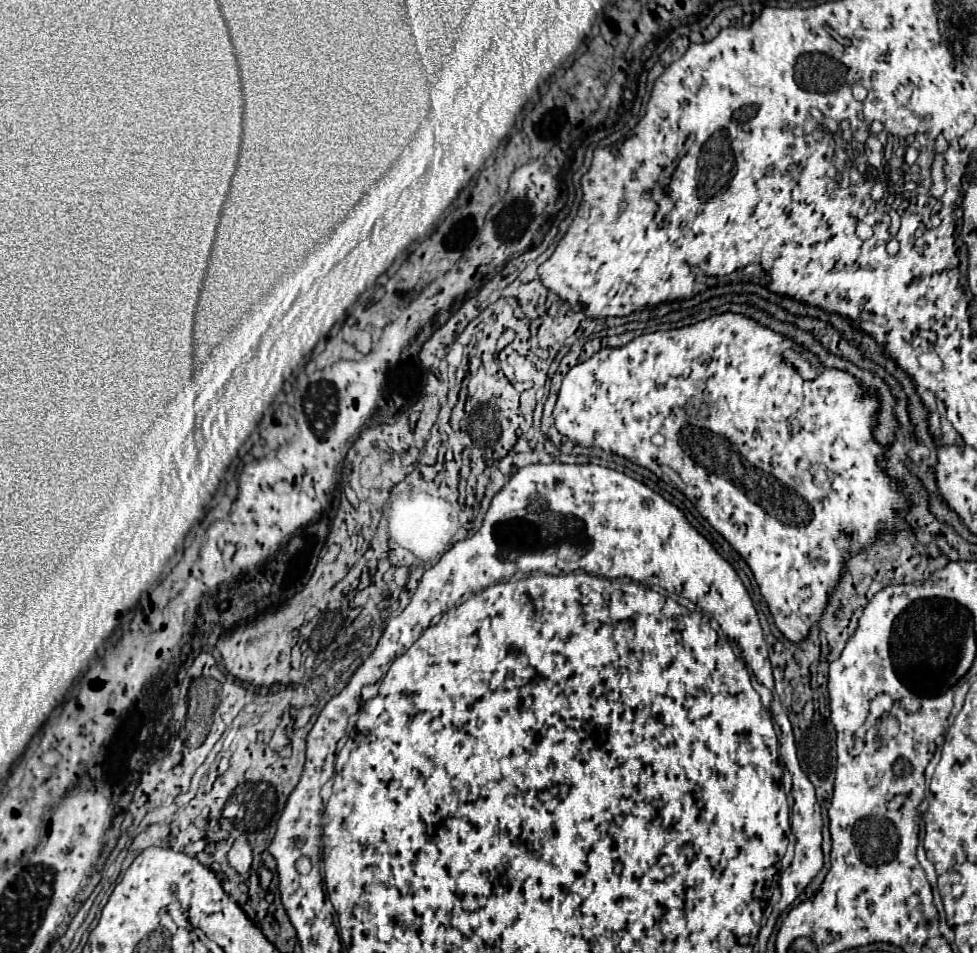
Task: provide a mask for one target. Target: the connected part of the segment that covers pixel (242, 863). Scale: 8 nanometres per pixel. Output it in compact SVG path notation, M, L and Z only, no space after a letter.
M237 837L229 851L229 865L239 873L247 873L251 869L251 863L253 863L253 855L247 837Z

